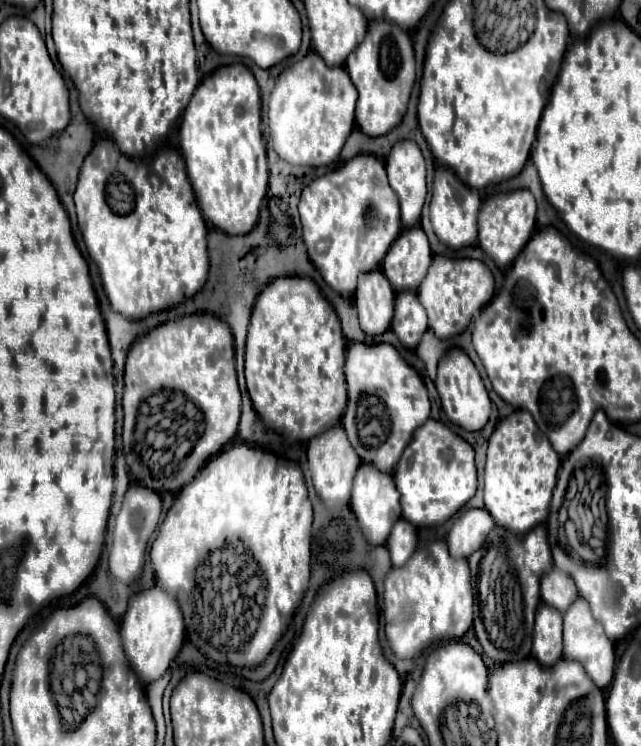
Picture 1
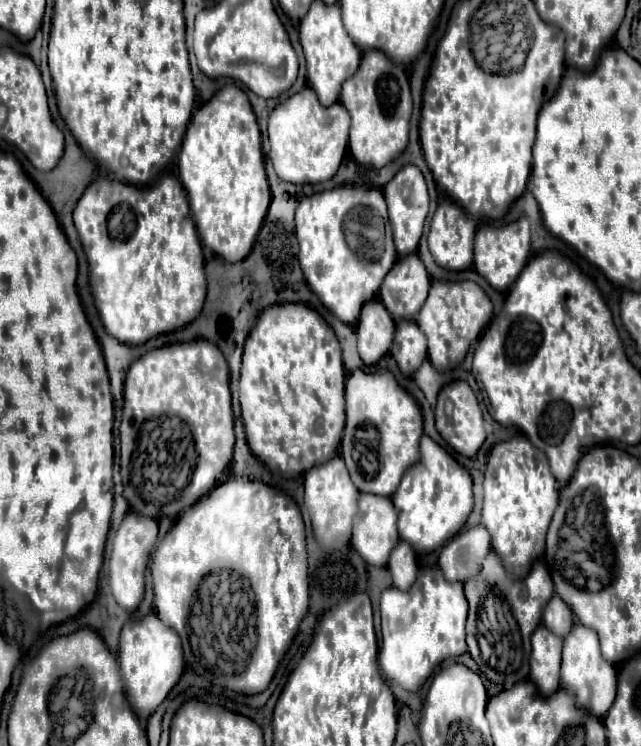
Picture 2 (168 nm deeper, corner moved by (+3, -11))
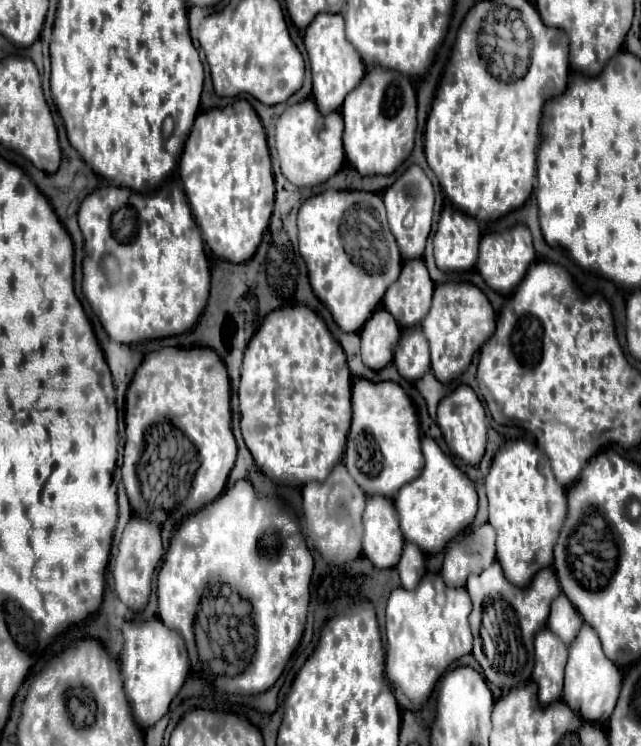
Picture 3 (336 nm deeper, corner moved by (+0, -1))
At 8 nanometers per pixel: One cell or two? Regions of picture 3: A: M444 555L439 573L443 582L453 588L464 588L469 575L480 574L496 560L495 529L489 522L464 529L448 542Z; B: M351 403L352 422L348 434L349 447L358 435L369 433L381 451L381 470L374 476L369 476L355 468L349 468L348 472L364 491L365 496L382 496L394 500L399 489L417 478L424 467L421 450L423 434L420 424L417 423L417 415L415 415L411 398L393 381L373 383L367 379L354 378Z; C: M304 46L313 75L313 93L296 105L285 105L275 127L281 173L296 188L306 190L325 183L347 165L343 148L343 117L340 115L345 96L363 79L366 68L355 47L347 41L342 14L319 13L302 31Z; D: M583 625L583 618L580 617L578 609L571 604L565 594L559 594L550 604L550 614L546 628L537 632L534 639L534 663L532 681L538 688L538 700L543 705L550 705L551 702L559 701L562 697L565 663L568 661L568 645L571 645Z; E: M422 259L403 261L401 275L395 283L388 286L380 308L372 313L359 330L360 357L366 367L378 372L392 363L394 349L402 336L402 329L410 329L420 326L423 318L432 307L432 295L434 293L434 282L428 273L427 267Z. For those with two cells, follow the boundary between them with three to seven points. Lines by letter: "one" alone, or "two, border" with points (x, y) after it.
A: one
B: one
C: two, border (310, 98), (323, 114), (338, 111)
D: two, border (546, 628), (557, 637), (567, 645)
E: two, border (381, 307), (393, 317), (402, 328)

